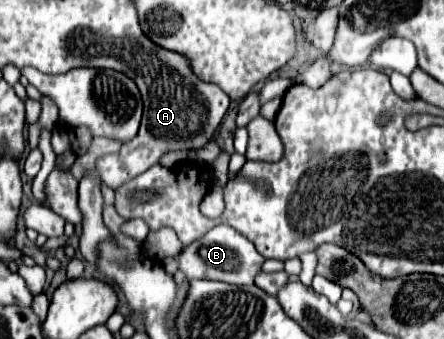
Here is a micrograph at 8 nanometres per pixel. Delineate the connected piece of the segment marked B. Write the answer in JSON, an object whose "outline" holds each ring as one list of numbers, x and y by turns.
{"outline":[[216,225,204,237,196,239,194,243,186,245,174,261,178,263,178,271,186,275,186,279,218,279,234,285,252,285,254,275,260,271,264,257,256,251,254,243,250,243,240,231,230,225]]}

